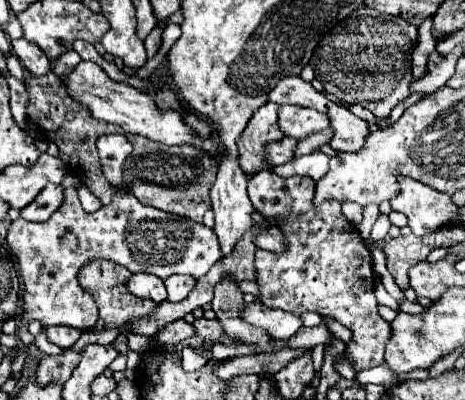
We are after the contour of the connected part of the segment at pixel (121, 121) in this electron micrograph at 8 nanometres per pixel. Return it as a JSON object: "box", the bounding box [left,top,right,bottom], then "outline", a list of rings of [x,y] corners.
{"box":[61,61,219,155],"outline":[[[81,61],[71,73],[61,75],[61,81],[65,83],[69,97],[75,99],[77,103],[81,103],[91,113],[93,119],[115,123],[125,133],[139,133],[139,135],[151,137],[153,141],[161,141],[161,143],[167,143],[167,145],[193,143],[193,145],[199,145],[199,147],[207,149],[211,155],[217,155],[219,145],[215,141],[211,141],[211,139],[205,139],[205,141],[195,139],[193,131],[183,123],[183,119],[181,119],[181,115],[177,111],[159,111],[155,107],[153,97],[133,89],[127,83],[117,83],[117,81],[109,79],[107,73],[99,65],[95,65],[91,61]]]}

